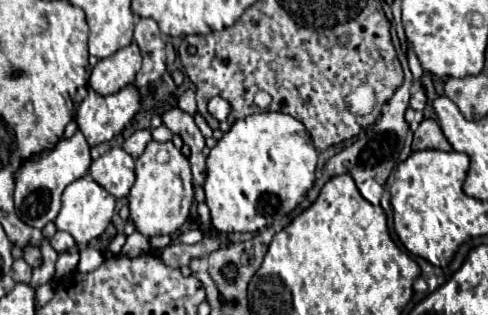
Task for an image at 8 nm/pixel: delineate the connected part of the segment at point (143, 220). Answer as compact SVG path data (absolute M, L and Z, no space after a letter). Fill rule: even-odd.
M150 141L136 163L136 183L128 195L128 207L130 207L128 221L132 221L136 231L146 237L172 235L188 219L192 203L194 203L194 191L192 191L192 173L188 159L172 145L172 141L168 143ZM160 149L166 149L170 153L168 163L156 161L156 153Z

